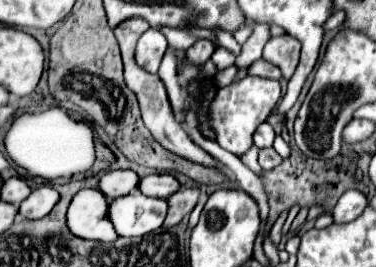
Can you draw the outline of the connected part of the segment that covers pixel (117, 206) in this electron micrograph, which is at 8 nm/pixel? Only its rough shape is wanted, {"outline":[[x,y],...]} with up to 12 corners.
{"outline":[[139,190],[113,198],[107,218],[119,236],[161,228],[167,202]]}

